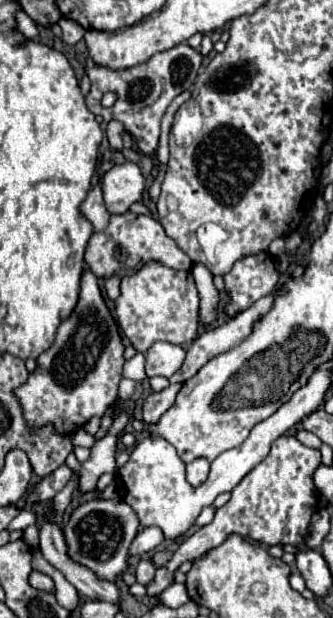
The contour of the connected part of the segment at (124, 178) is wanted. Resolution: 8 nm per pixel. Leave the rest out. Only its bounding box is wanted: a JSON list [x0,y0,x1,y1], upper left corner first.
[102,163,146,213]

